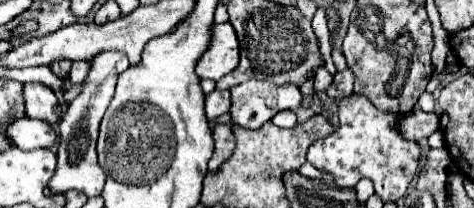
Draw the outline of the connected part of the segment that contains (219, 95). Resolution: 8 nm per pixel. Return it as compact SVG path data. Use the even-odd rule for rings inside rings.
M214 90L206 96L206 118L214 120L230 110L230 94L226 90Z

